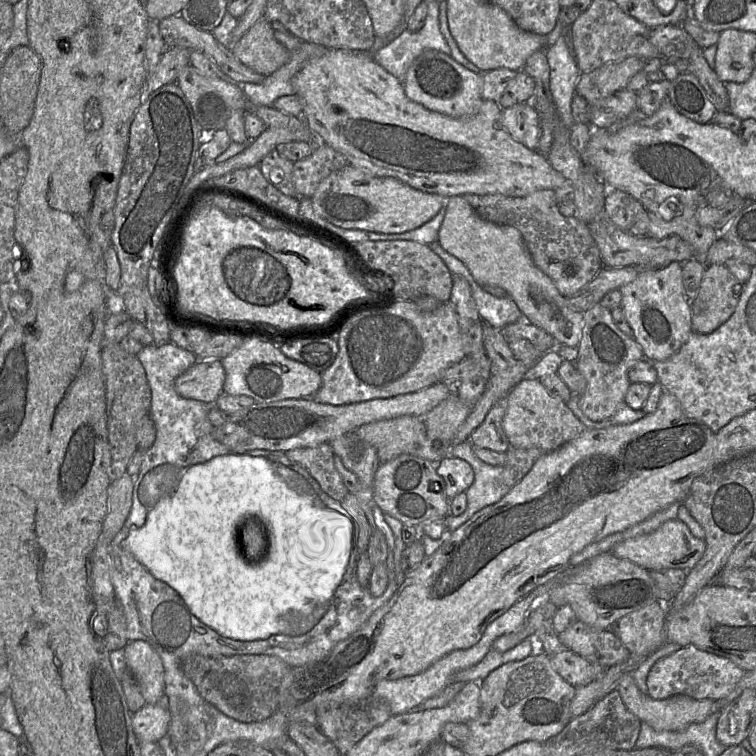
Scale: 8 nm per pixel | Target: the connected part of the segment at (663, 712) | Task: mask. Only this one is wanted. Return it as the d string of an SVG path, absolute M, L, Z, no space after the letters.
M623 674L618 681L616 690L628 710L641 723L646 723L657 731L681 731L693 723L700 723L717 711L717 701L697 700L685 695L674 695L666 699L656 700L643 694L631 674Z

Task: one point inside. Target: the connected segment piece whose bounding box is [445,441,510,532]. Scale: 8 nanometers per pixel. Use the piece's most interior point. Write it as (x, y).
(486, 489)

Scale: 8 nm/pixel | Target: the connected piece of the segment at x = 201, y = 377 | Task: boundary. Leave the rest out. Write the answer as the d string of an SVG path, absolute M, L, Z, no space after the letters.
M220 359L197 361L175 380L176 392L186 398L213 405L223 392L225 371Z

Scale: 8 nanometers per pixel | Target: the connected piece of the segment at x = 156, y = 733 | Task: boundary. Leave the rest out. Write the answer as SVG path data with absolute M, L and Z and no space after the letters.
M146 704L133 713L132 727L139 742L159 742L168 733L169 709L161 704Z

